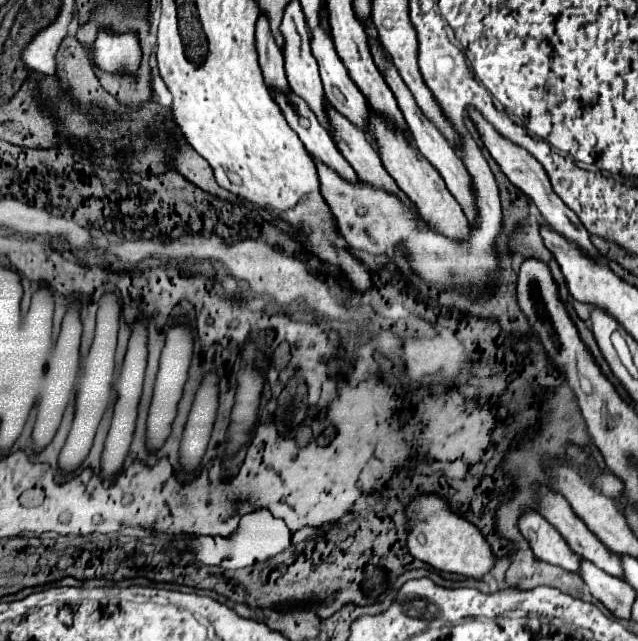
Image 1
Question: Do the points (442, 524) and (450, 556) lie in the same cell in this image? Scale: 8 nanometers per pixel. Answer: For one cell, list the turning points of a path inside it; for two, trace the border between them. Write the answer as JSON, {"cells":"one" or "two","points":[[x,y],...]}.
{"cells":"one","points":[[445,540]]}

